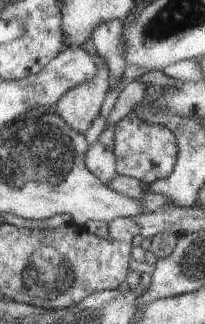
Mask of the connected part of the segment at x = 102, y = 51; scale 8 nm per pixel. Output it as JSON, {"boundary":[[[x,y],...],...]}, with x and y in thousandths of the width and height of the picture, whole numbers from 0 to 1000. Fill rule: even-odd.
{"boundary":[[[546,59],[488,71],[459,83],[434,130],[468,145],[468,167],[493,173],[527,198],[527,269],[561,269],[590,241],[600,213],[615,204],[595,179],[605,133],[595,130],[595,90],[605,65]]]}

